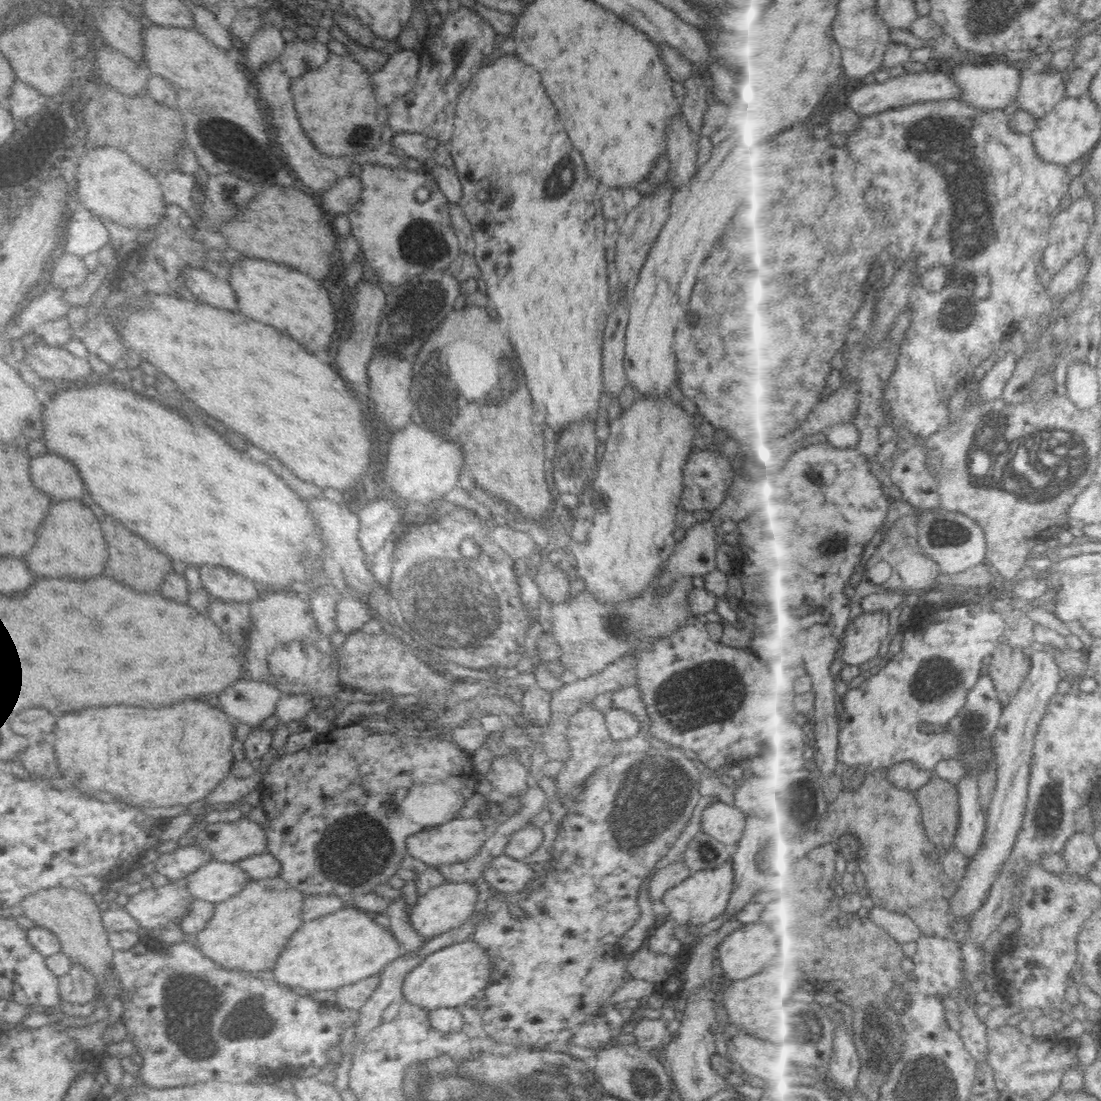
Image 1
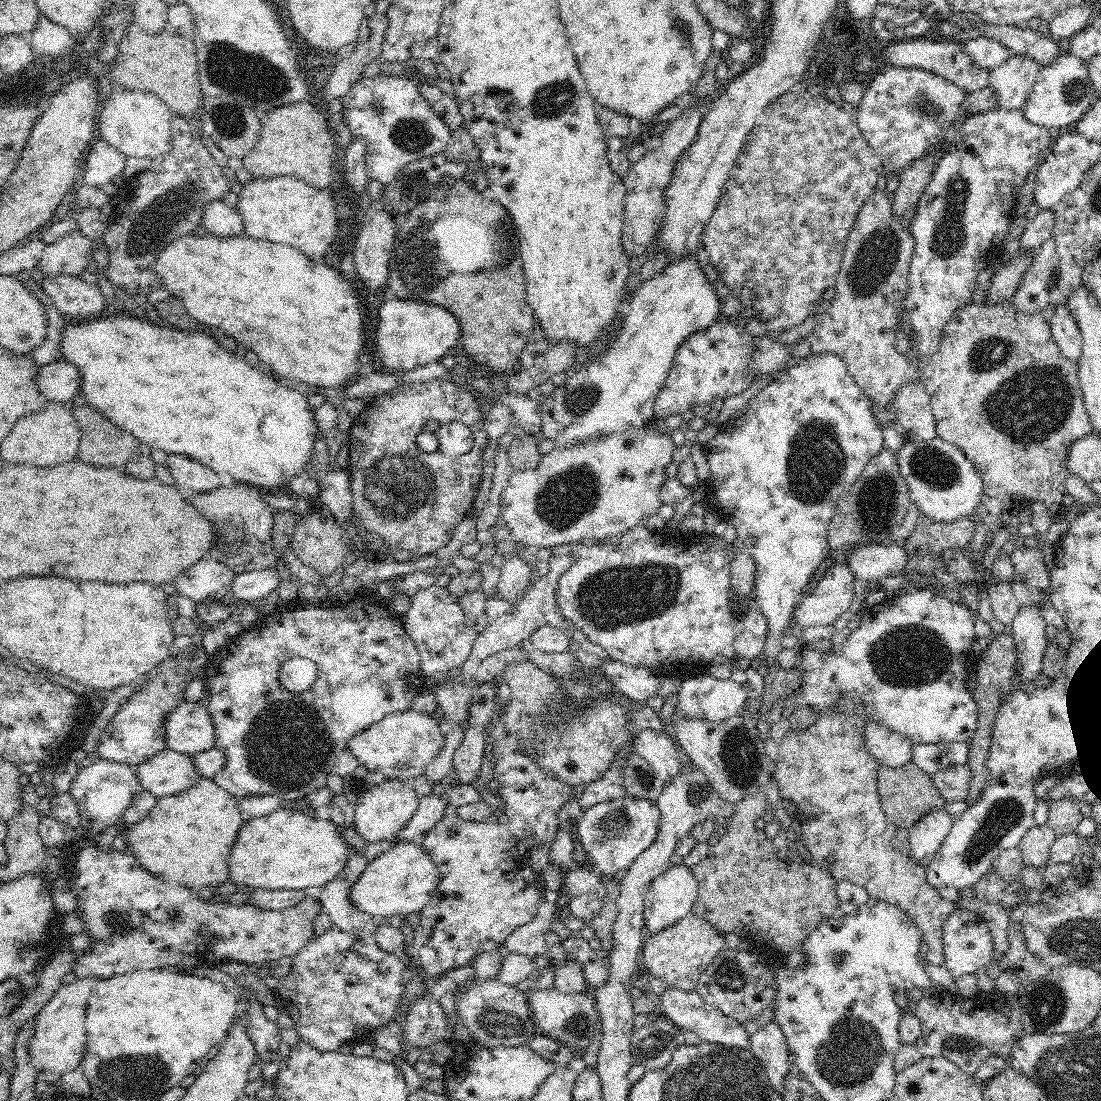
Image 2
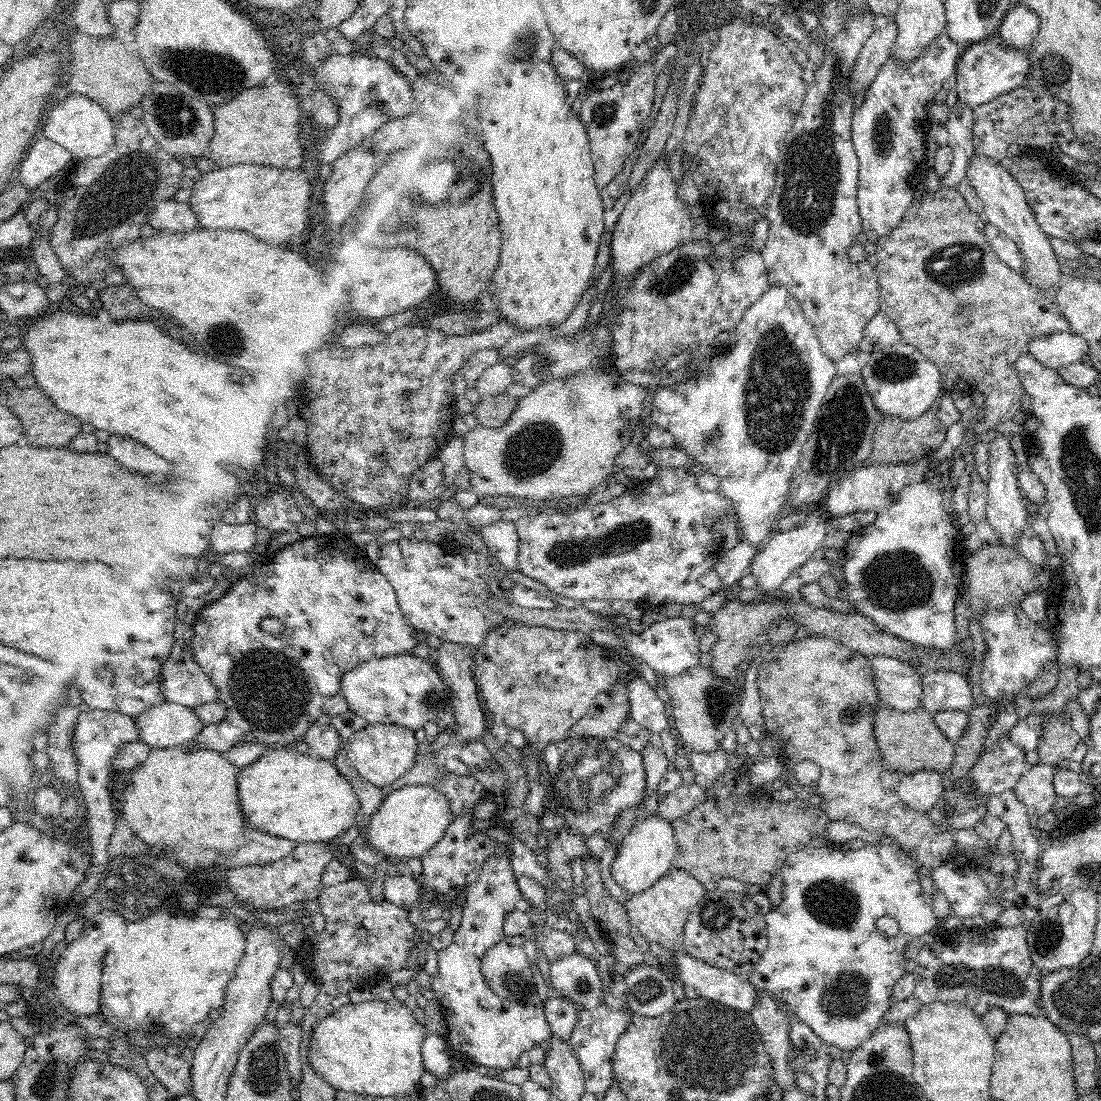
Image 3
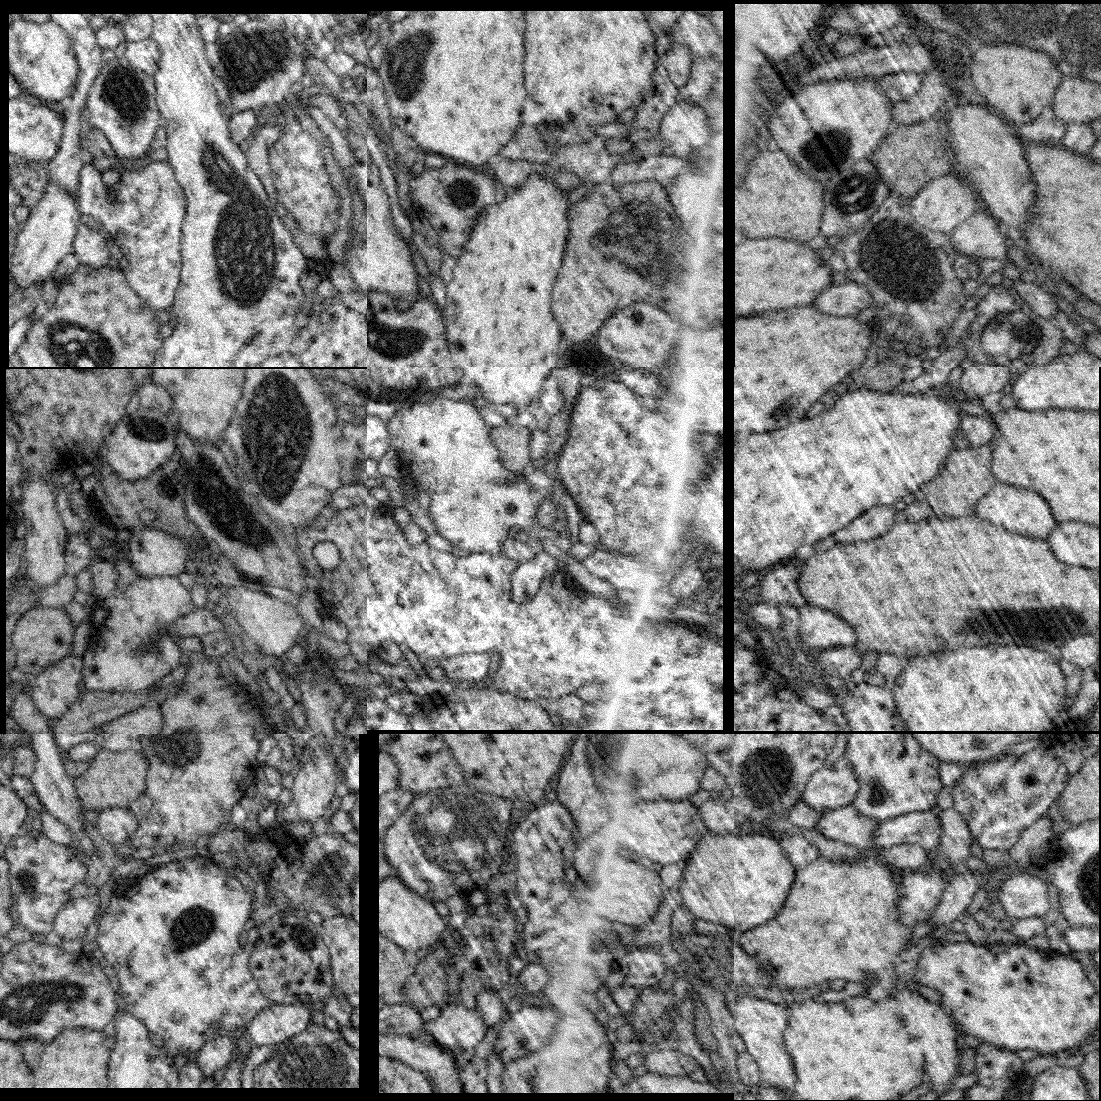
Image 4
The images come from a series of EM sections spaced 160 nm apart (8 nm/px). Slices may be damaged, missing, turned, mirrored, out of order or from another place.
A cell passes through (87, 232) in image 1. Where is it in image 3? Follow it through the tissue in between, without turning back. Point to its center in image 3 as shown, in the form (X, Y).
(45, 160)

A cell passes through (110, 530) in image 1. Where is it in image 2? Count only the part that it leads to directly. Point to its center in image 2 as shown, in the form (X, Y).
(105, 445)

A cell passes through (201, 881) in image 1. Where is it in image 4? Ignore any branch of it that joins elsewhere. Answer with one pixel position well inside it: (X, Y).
(842, 824)

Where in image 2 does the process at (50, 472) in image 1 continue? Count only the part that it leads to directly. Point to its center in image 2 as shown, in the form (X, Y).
(60, 382)

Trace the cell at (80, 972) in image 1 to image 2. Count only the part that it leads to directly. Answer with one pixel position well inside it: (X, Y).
(27, 852)

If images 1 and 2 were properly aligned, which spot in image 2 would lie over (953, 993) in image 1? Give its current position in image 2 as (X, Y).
(881, 956)

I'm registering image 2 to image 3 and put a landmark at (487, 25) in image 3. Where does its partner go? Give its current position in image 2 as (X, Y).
(526, 62)

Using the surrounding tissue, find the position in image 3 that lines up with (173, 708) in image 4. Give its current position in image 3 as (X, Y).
(880, 660)

